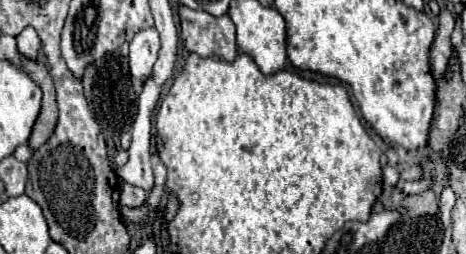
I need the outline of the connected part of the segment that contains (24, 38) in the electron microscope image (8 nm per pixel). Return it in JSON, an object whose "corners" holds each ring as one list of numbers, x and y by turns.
{"corners":[[25,28,25,30,17,36,17,50,19,50,21,56,25,56,25,58,29,58,29,60,37,60,39,48,41,48,41,42,39,42,39,36,35,34,35,30]]}

